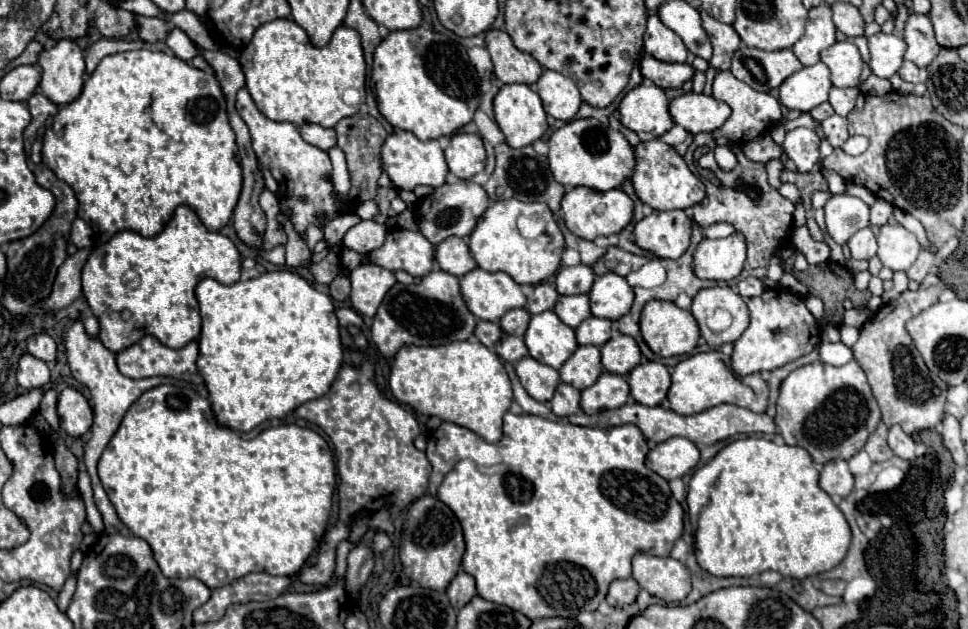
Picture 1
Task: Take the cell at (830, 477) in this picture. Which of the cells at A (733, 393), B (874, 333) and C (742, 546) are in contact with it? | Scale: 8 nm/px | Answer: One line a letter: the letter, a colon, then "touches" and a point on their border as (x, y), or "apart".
A: apart
B: apart
C: touches (819, 485)

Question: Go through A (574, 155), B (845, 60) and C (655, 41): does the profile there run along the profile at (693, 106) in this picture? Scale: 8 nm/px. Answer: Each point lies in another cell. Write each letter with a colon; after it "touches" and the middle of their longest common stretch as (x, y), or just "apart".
A: apart
B: apart
C: apart

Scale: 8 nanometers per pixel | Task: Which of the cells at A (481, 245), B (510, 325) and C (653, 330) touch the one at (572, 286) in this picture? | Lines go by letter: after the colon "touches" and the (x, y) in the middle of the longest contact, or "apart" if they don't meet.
A: touches (556, 270)
B: apart
C: apart

